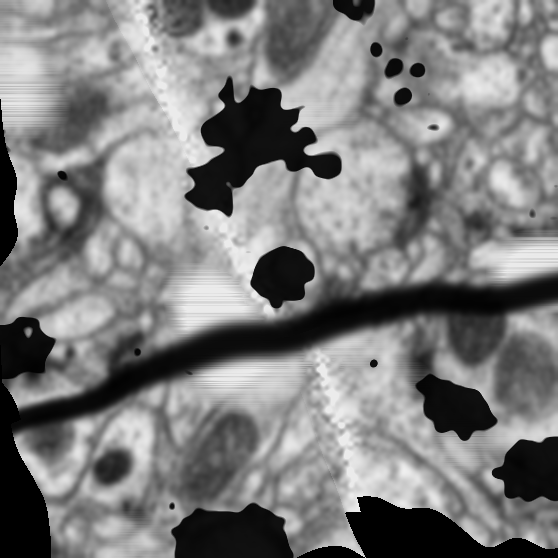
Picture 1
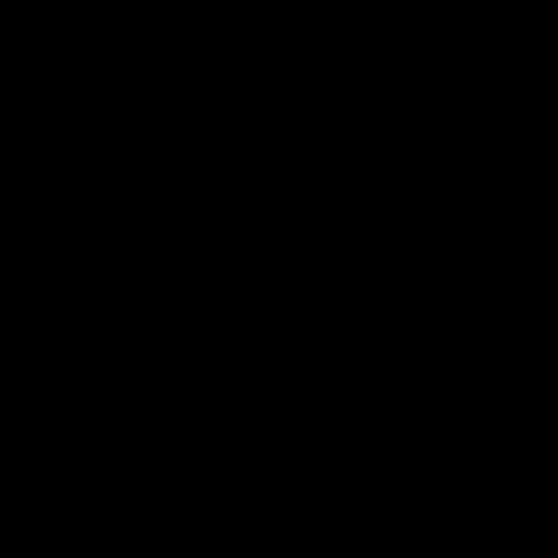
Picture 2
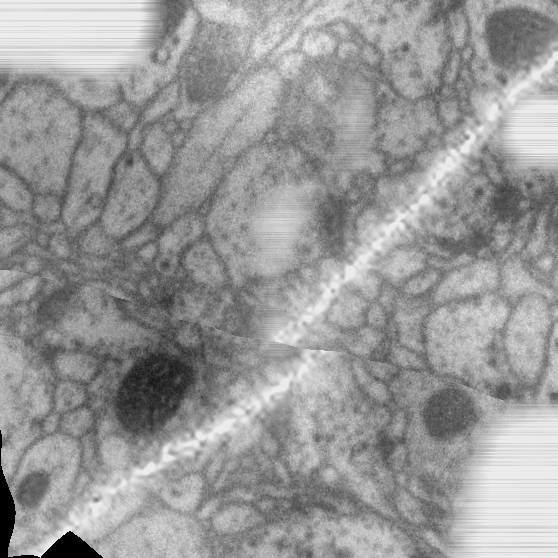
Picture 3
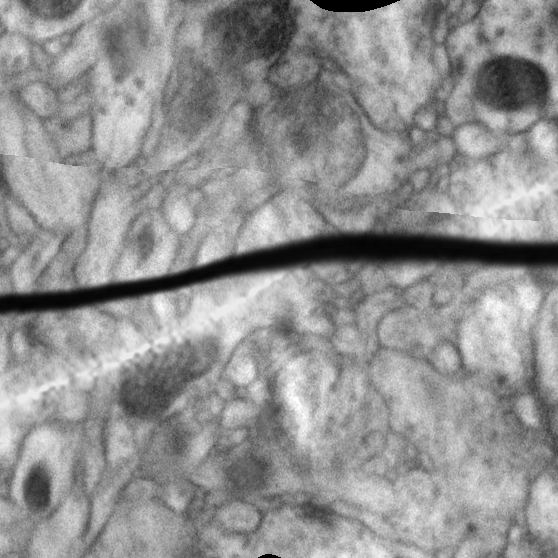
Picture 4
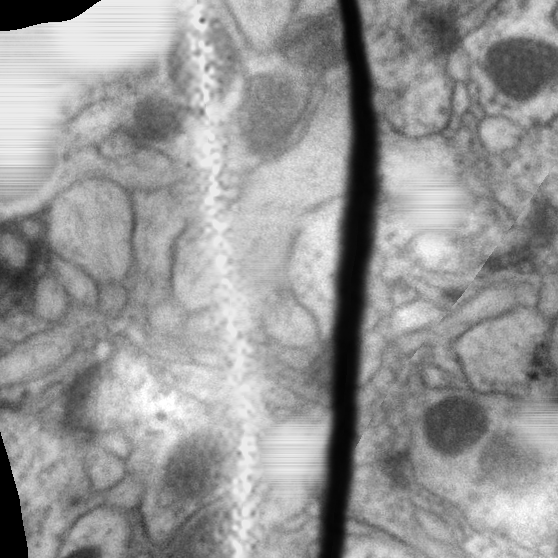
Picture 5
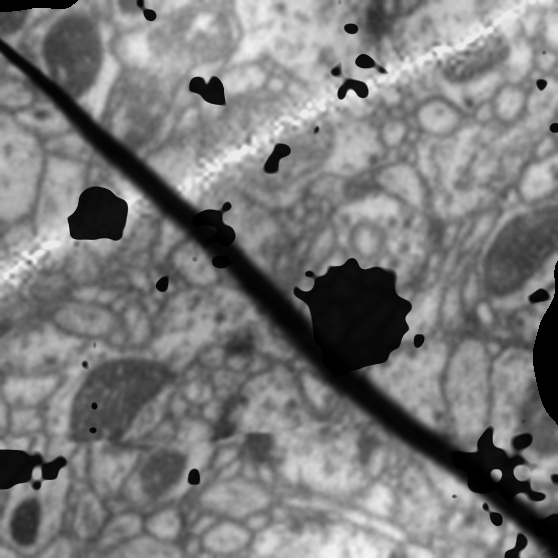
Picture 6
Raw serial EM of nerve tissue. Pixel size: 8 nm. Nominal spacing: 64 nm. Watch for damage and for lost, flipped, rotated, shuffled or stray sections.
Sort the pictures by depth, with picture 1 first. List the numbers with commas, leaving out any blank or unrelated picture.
1, 5, 3, 6, 4

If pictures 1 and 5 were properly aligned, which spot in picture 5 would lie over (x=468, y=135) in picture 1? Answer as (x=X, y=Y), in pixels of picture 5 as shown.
(x=389, y=211)

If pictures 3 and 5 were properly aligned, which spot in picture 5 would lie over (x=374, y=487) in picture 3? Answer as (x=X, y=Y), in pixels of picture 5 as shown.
(x=380, y=504)

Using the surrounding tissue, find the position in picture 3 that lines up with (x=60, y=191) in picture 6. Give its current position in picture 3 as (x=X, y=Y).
(x=92, y=163)

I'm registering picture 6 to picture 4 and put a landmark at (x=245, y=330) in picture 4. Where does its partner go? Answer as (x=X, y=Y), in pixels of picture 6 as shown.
(x=200, y=348)

